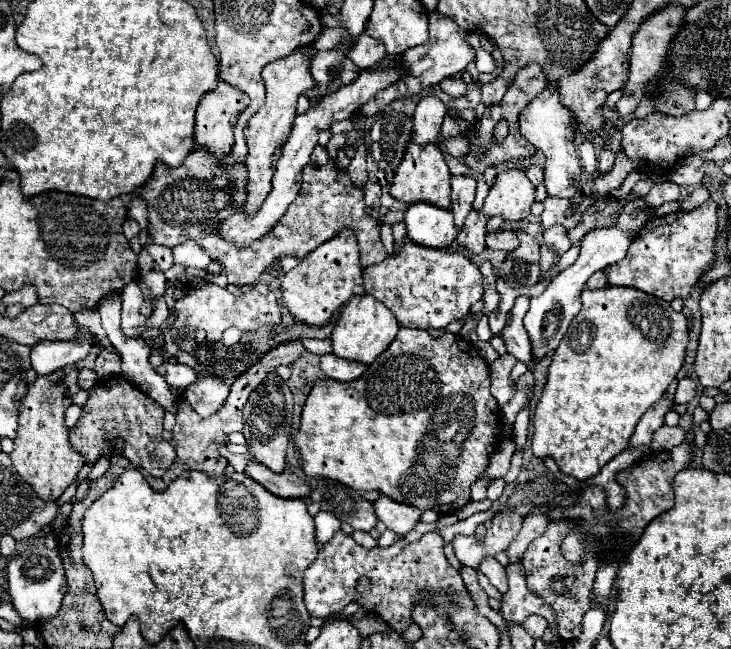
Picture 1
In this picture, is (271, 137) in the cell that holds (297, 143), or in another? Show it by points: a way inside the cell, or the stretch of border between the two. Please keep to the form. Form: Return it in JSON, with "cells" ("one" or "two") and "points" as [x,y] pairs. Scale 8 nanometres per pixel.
{"cells":"two","points":[[269,193],[272,189],[272,178],[274,177],[279,157],[282,155],[282,146],[291,134],[291,129],[297,115]]}

